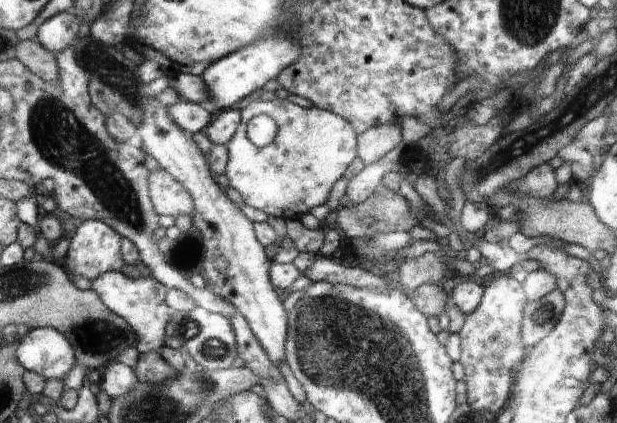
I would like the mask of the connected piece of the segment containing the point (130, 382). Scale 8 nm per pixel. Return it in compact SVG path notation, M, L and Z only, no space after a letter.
M111 362L101 370L101 389L112 399L123 398L136 389L139 381L134 369L120 362Z

